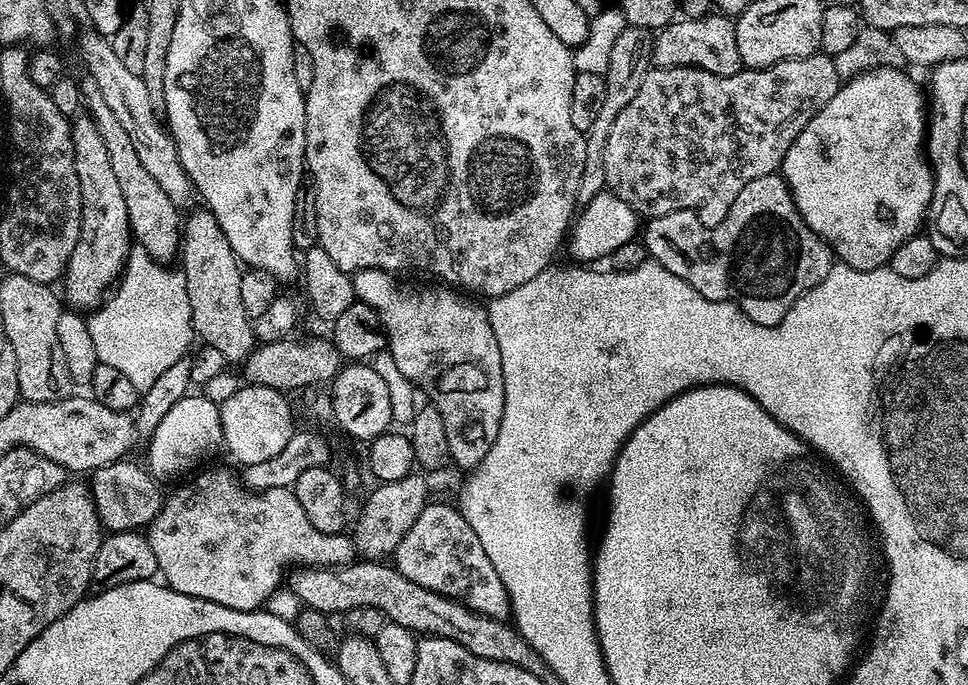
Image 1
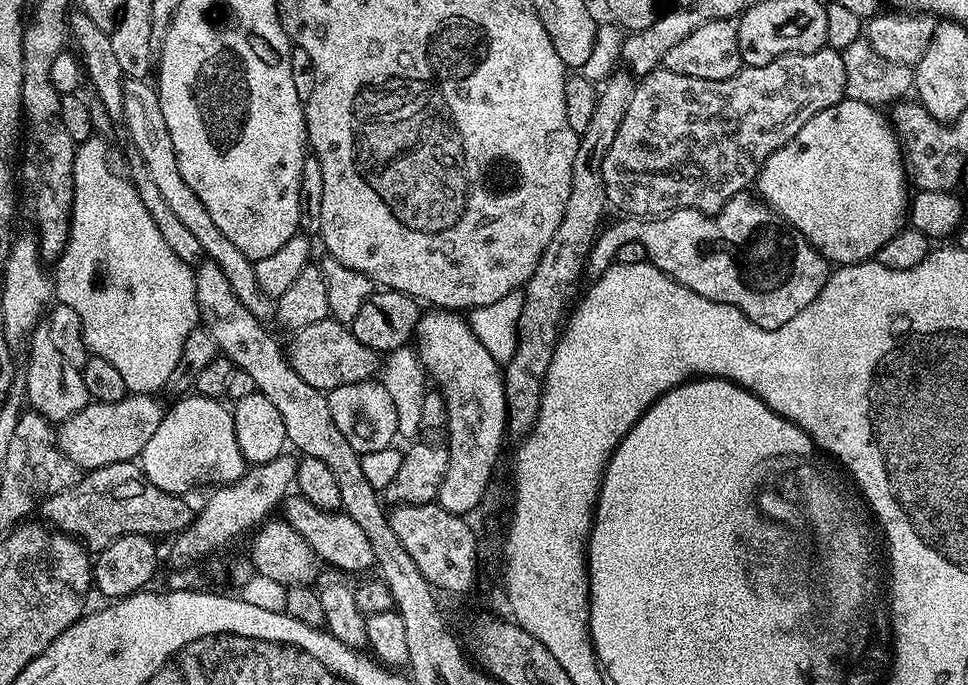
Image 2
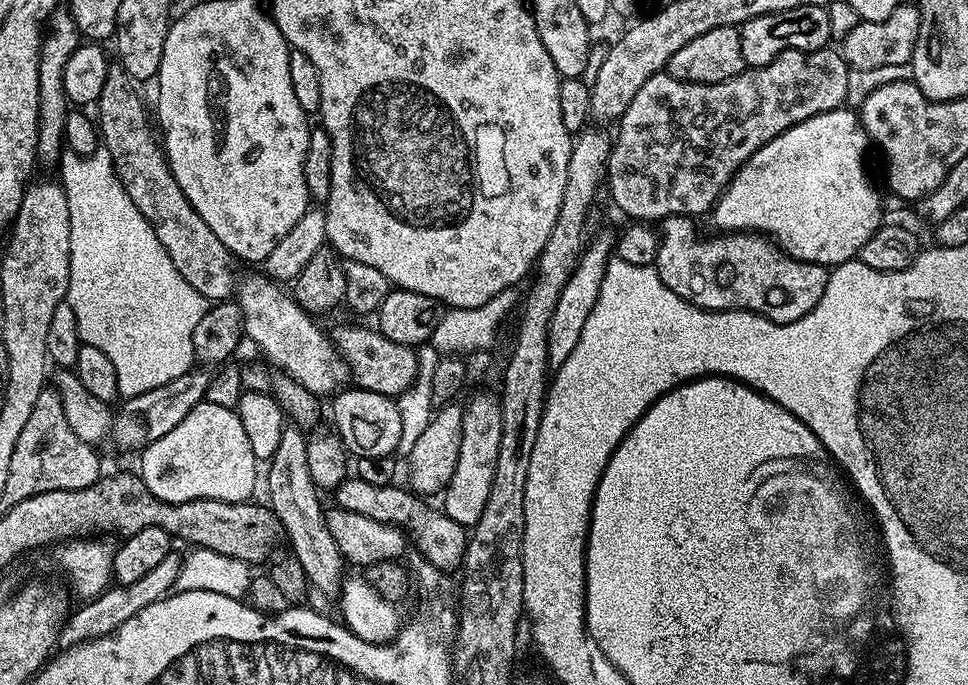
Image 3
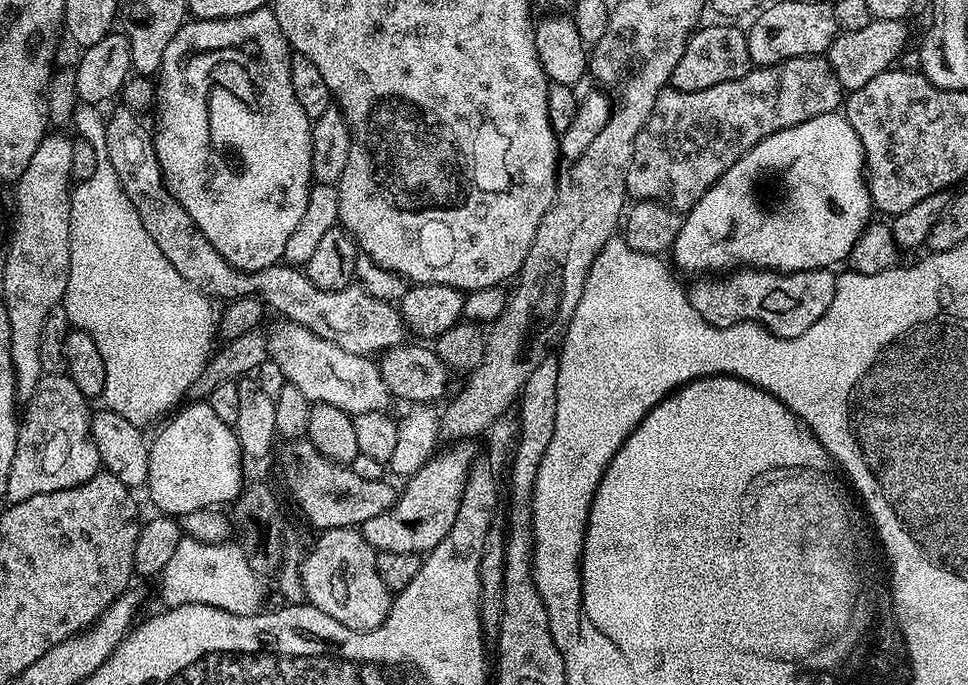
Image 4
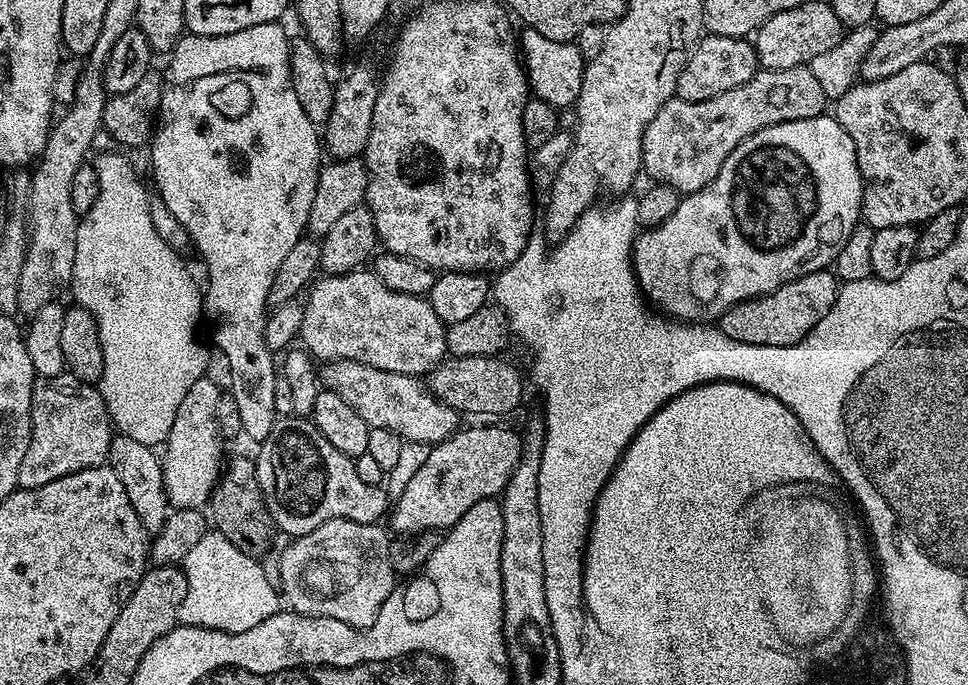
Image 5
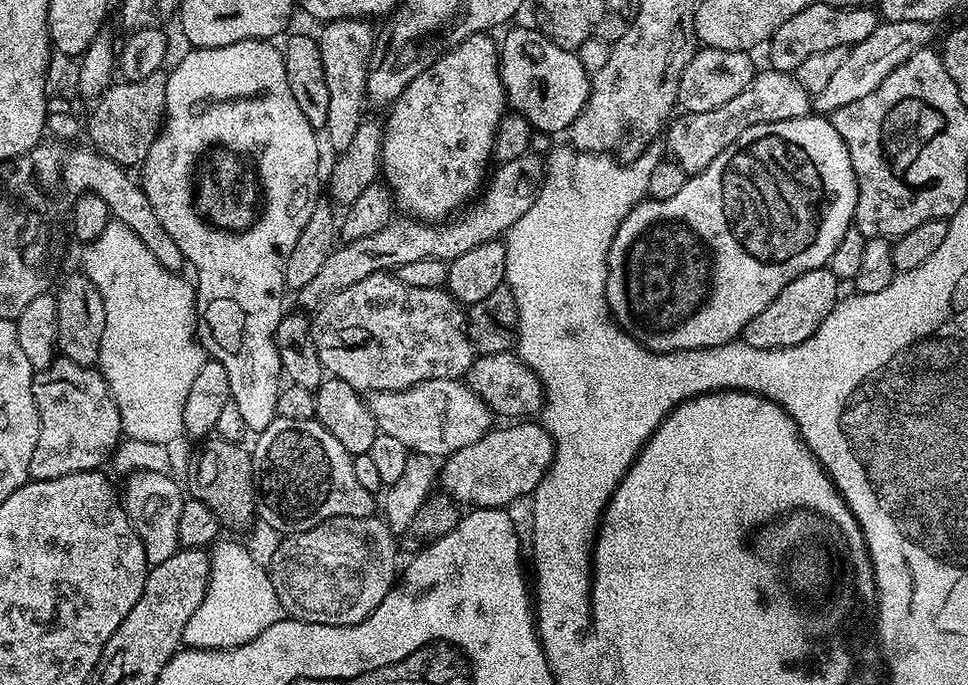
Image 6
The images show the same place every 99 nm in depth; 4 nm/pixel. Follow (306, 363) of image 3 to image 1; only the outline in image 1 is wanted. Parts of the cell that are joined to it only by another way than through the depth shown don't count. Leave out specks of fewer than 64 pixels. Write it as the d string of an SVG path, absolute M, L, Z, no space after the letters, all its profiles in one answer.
M87 35L79 37L79 40L81 39L80 52L84 55L85 66L88 67L87 75L96 79L98 90L102 90L102 98L106 101L106 106L110 106L114 118L118 118L118 123L126 130L130 142L134 142L134 150L137 152L139 160L142 161L142 167L158 181L158 186L162 186L162 190L166 190L166 195L170 198L170 202L174 202L176 208L191 209L193 207L192 199L195 201L198 193L192 187L192 180L186 174L186 170L178 158L178 150L176 143L172 140L171 132L162 123L158 109L150 102L150 94L146 91L146 82L142 82L138 72L129 70L123 65L122 58L118 58L118 54L114 54L114 46L109 37Z

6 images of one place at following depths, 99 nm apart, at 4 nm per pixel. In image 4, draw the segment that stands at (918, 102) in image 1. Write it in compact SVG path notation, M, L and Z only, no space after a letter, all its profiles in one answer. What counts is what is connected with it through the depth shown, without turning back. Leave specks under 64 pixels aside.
M839 111L827 112L762 138L758 146L738 158L720 181L688 209L670 260L677 269L700 272L696 274L724 274L741 266L766 268L769 272L831 269L839 260L847 261L860 232L870 223L868 215L873 212L862 142L844 115Z

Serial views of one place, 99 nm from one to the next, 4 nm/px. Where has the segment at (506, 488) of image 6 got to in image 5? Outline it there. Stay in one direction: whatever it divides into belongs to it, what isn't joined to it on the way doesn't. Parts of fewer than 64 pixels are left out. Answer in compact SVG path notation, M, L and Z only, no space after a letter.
M484 422L481 428L467 428L467 426L461 427L453 436L448 436L441 444L433 444L429 447L428 457L426 463L414 473L414 478L410 478L409 484L406 485L406 490L402 490L400 497L395 499L395 502L390 508L390 520L392 516L392 528L391 531L400 536L413 536L419 532L440 532L441 530L447 530L452 527L462 518L462 514L466 514L466 510L470 510L470 506L474 506L474 502L482 502L483 500L490 500L499 497L504 491L506 482L510 482L510 474L514 474L514 466L518 466L520 461L520 442L522 439L521 433L511 432L508 428L499 428L496 422Z

